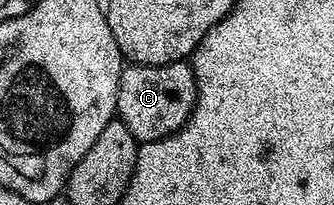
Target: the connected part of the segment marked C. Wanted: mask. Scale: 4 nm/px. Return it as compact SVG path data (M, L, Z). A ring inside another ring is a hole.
M177 61L167 65L127 64L118 84L117 120L132 131L138 142L159 141L172 135L190 118L198 102L198 80L194 77L193 64Z

